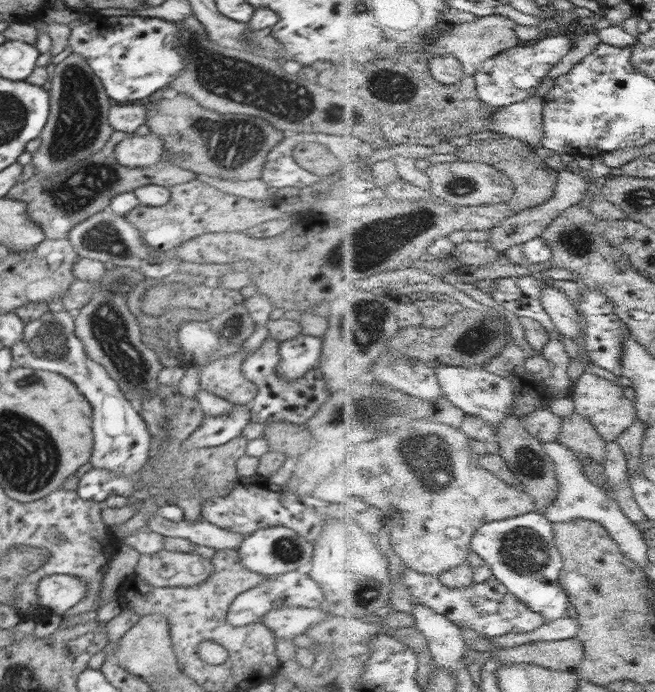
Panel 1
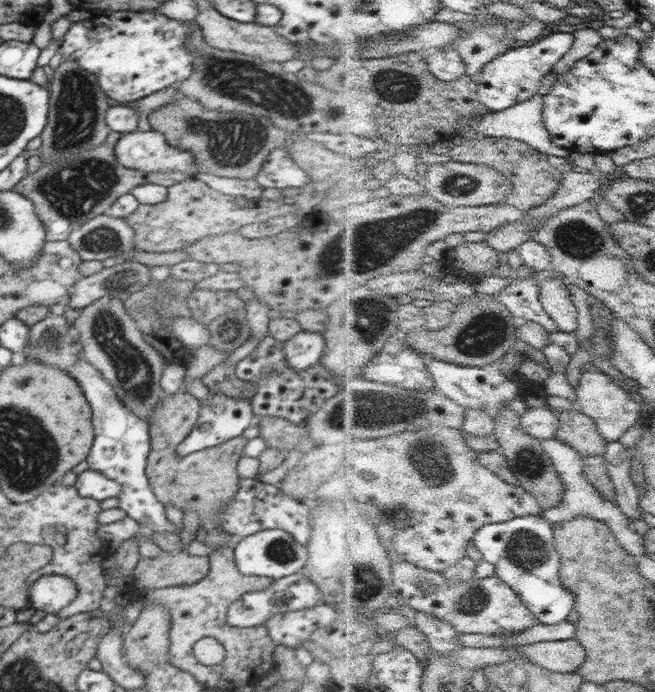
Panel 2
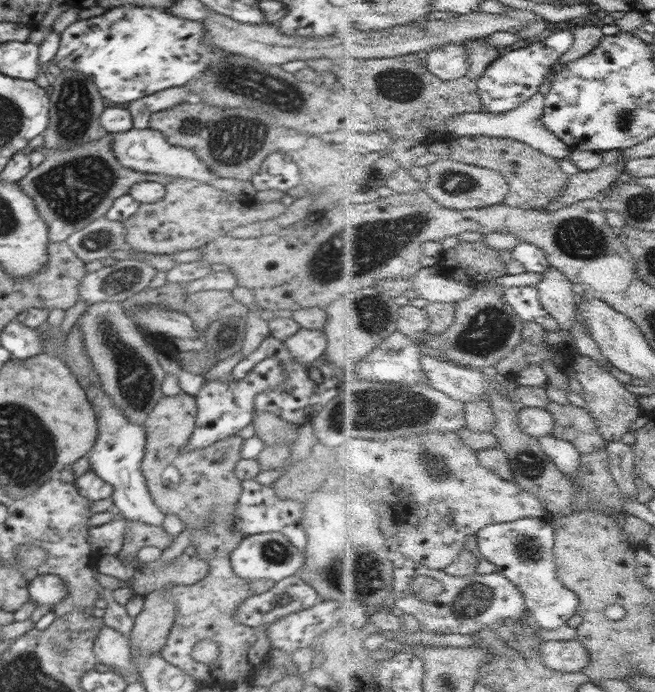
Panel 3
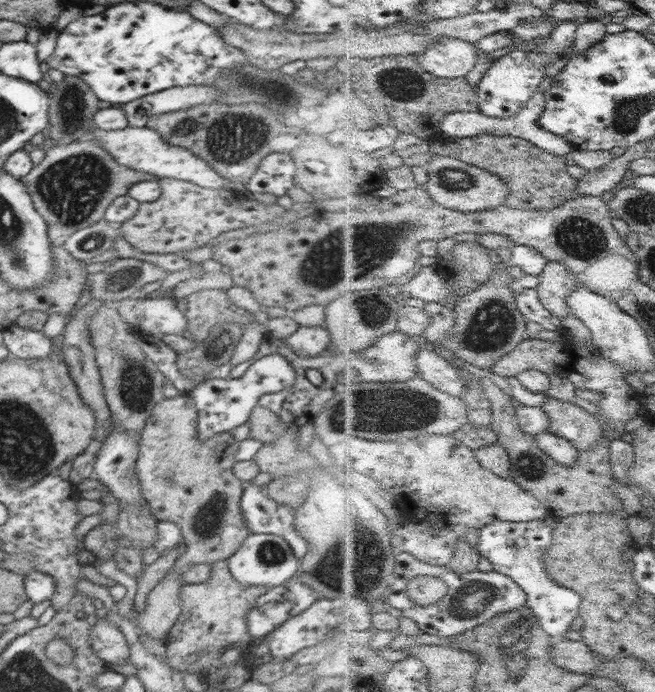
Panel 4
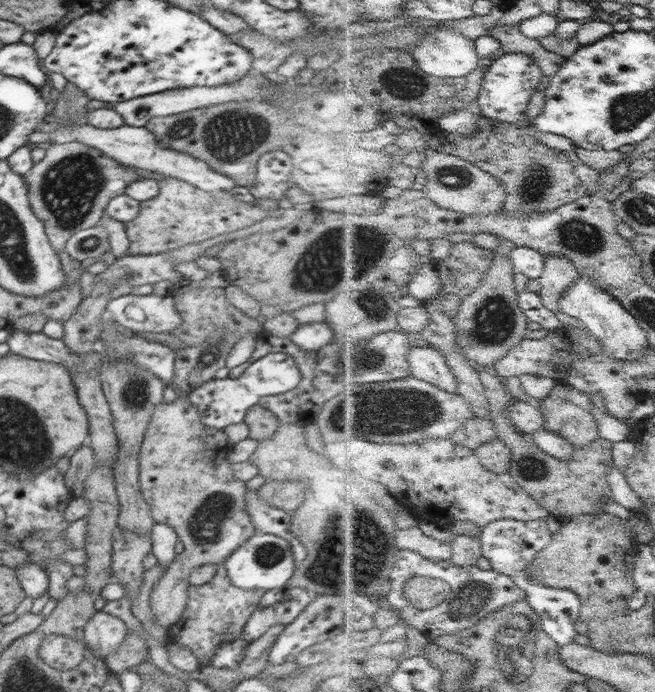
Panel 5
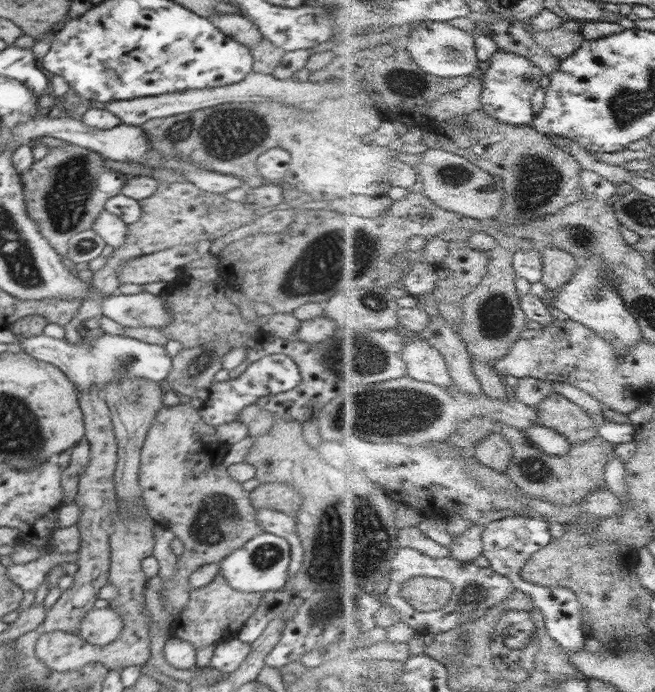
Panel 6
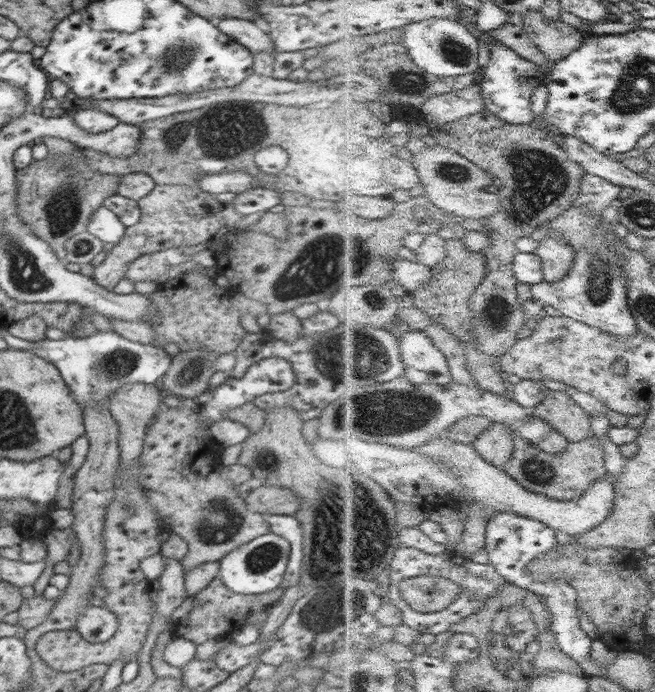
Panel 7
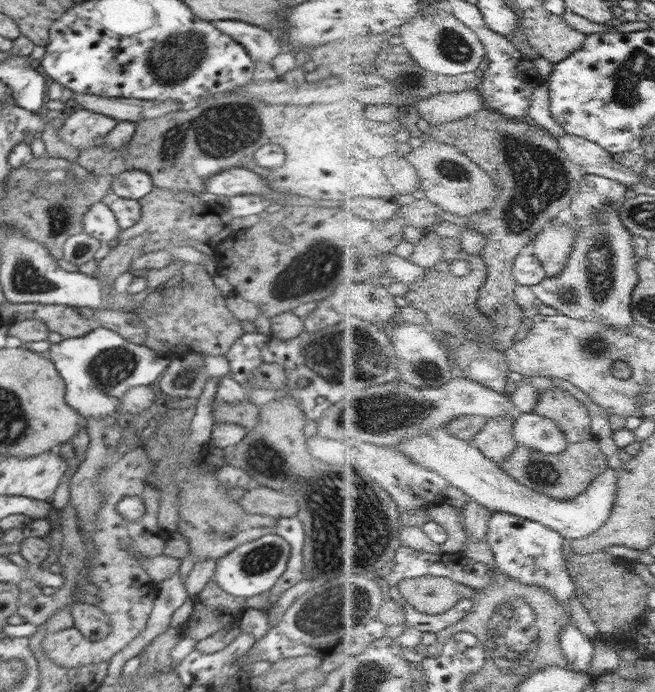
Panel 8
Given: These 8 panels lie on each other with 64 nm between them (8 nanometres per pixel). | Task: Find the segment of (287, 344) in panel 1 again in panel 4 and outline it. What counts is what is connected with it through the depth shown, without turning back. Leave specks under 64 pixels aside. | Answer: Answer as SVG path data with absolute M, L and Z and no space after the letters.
M325 326L298 327L285 339L287 344L292 346L292 350L298 356L312 358L318 356L322 350L328 348L330 344L330 332Z

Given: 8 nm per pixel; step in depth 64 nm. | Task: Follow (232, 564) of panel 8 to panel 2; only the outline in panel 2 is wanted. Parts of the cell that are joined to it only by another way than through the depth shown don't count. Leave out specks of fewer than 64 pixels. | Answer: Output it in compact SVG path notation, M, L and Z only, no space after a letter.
M261 530L250 536L239 538L234 546L234 561L238 571L244 575L268 577L278 580L285 576L301 572L308 560L308 547L302 544L286 530Z

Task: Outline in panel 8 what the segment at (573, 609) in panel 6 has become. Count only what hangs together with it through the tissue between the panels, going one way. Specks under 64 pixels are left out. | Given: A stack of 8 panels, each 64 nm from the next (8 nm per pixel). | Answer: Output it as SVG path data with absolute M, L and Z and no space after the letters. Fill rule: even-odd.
M497 511L491 520L489 542L496 552L495 563L512 578L522 580L522 584L544 586L554 592L555 598L572 610L574 598L577 598L577 585L568 568L568 558L564 554L564 538L544 523L530 518ZM572 620L561 634L562 647L579 675L587 676L594 662L594 640L589 638Z

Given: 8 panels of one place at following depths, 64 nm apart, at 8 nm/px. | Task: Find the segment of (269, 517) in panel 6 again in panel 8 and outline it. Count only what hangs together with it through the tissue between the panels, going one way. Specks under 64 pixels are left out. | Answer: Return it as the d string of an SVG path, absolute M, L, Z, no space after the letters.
M276 518L274 533L280 535L290 545L291 555L286 570L282 572L282 577L270 591L266 592L266 595L270 595L266 608L270 608L274 603L276 604L278 598L286 590L301 582L302 578L306 578L306 572L302 574L302 568L304 568L302 548L305 541L305 532L302 522L296 520L296 518Z

